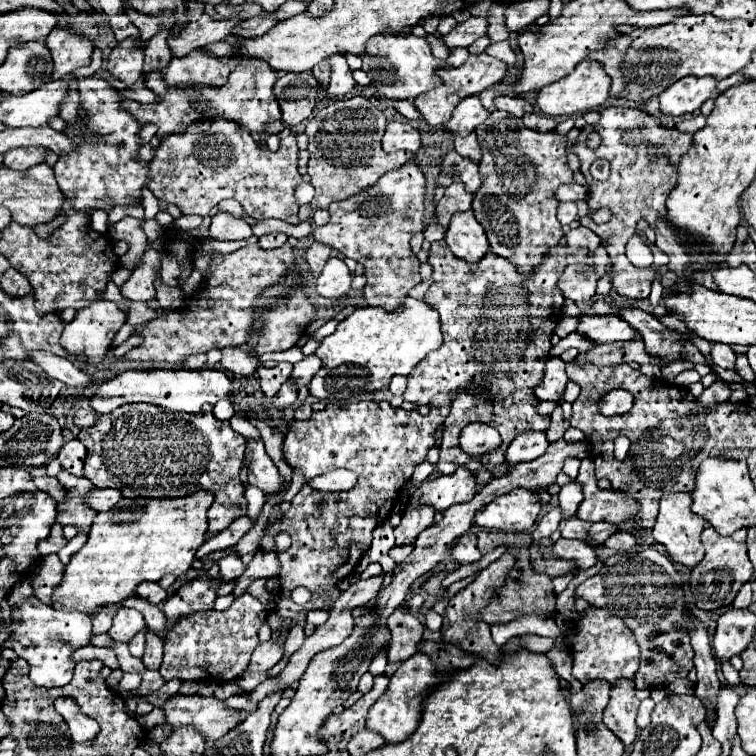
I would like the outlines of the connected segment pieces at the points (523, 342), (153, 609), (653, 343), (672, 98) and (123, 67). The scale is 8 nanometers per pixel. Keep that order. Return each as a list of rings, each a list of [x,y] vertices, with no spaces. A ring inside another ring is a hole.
[[[445,240],[433,242],[429,250],[429,264],[433,268],[433,284],[427,290],[423,302],[437,308],[441,314],[441,332],[445,342],[439,350],[427,354],[417,370],[409,374],[409,384],[403,394],[403,400],[426,405],[439,392],[455,392],[457,388],[469,386],[469,382],[489,382],[489,386],[507,398],[507,410],[511,416],[503,416],[503,400],[483,402],[477,396],[469,396],[467,390],[459,392],[451,404],[450,412],[443,422],[443,444],[441,448],[455,448],[461,430],[469,422],[485,422],[499,430],[503,444],[491,456],[489,466],[499,466],[503,452],[509,442],[521,434],[521,430],[547,430],[549,418],[537,416],[533,410],[537,398],[533,396],[535,384],[543,378],[545,354],[551,348],[549,338],[557,326],[557,320],[563,316],[563,296],[561,292],[515,292],[505,294],[505,290],[517,288],[515,266],[495,254],[487,254],[479,264],[463,262],[445,244]],[[485,294],[505,294],[505,298],[485,298]],[[525,408],[531,408],[525,412]]]
[[[131,596],[131,598],[123,600],[121,606],[127,606],[127,608],[135,608],[135,610],[139,610],[139,612],[143,614],[143,618],[145,618],[149,630],[153,630],[153,632],[159,634],[159,636],[165,634],[167,618],[165,618],[165,614],[161,612],[159,606],[153,606],[153,604],[149,604],[147,600],[143,600],[143,598],[139,598],[139,596]]]
[[[626,308],[621,318],[643,336],[647,344],[645,350],[651,356],[661,358],[663,362],[673,362],[681,358],[681,340],[675,344],[671,340],[665,340],[665,326],[657,318],[653,318],[650,313],[638,308]]]
[[[685,76],[673,86],[669,86],[663,94],[659,94],[659,110],[667,116],[685,116],[701,108],[701,104],[709,98],[717,96],[715,78],[693,78]]]
[[[129,38],[125,42],[119,42],[117,48],[111,50],[107,70],[113,78],[131,86],[141,78],[141,68],[143,68],[143,50],[139,48],[139,40]]]

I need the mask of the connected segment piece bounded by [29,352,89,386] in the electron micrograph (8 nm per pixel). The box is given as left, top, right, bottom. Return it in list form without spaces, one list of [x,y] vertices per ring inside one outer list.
[[[37,352],[37,354],[29,354],[29,360],[41,366],[45,374],[49,374],[49,378],[59,380],[65,386],[79,386],[89,380],[77,366],[73,366],[67,358],[61,358],[61,356]]]

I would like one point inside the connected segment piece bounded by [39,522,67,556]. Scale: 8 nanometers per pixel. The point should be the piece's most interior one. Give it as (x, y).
(57, 541)

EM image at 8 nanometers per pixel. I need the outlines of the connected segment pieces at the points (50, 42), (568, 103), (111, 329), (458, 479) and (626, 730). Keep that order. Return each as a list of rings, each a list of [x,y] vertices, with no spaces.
[[[53,28],[45,40],[53,58],[53,74],[51,78],[65,78],[79,66],[87,66],[91,62],[93,44],[87,38],[77,36],[69,28]]]
[[[585,58],[575,66],[575,70],[571,74],[567,74],[561,80],[541,88],[537,94],[537,106],[541,108],[541,112],[545,112],[549,116],[587,112],[587,110],[601,106],[609,98],[609,86],[611,86],[611,78],[605,74],[603,66],[597,60]]]
[[[99,300],[93,302],[89,308],[79,310],[73,318],[73,322],[65,324],[65,330],[61,334],[61,346],[67,354],[85,356],[87,364],[99,364],[105,356],[105,352],[111,348],[111,340],[117,334],[117,330],[127,322],[127,316],[123,312],[119,312],[119,308],[115,306],[115,302],[109,300]]]
[[[459,468],[451,476],[439,476],[415,486],[409,492],[407,506],[431,506],[435,512],[445,512],[453,504],[469,502],[477,490],[475,476],[469,470]]]
[[[615,682],[611,688],[611,700],[603,714],[603,724],[625,744],[631,746],[637,738],[639,726],[635,724],[639,700],[635,696],[635,682]]]

